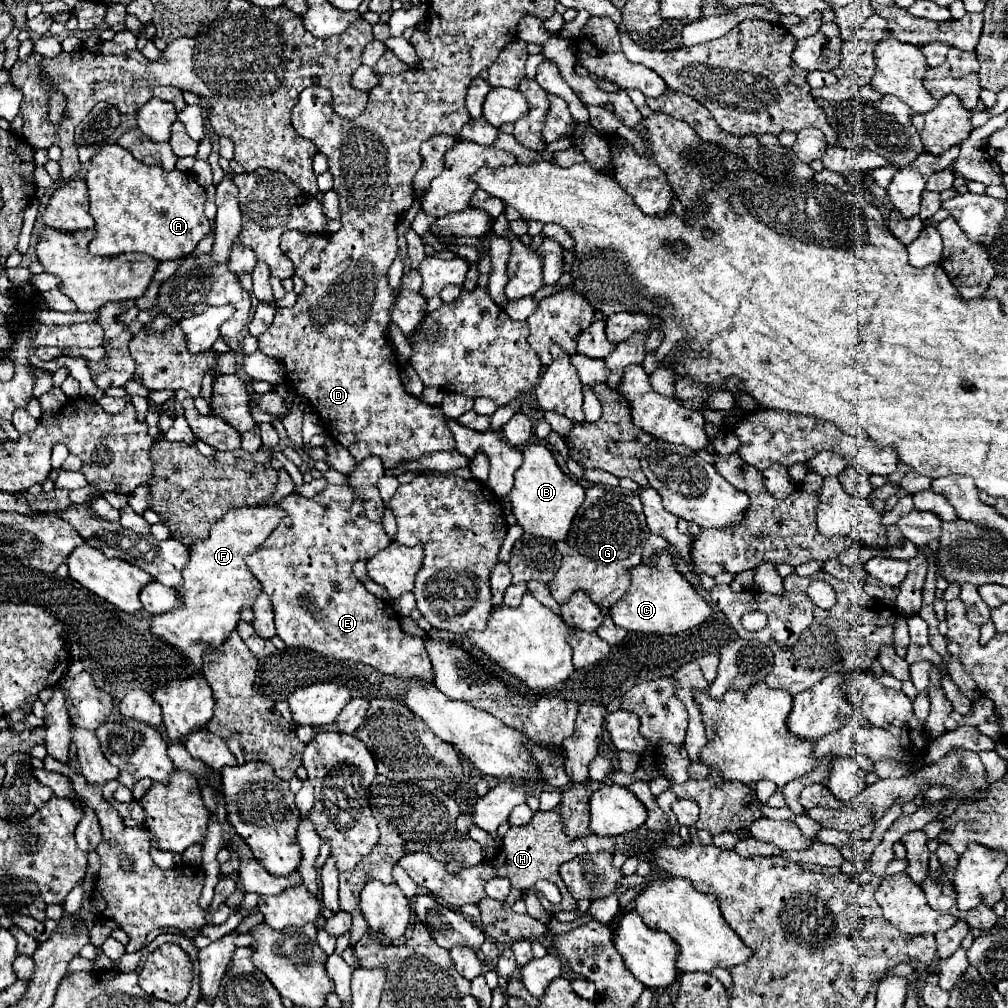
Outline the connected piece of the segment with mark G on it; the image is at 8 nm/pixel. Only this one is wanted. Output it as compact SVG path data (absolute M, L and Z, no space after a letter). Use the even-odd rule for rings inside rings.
M604 486L586 488L586 498L578 508L570 534L564 542L558 542L562 554L562 566L548 582L550 594L558 604L570 600L578 590L586 592L598 606L610 608L630 586L630 568L642 560L642 546L650 536L642 502L636 494L622 494Z

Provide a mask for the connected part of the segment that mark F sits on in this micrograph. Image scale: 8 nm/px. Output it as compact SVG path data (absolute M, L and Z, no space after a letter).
M278 504L230 510L222 520L212 524L208 538L190 544L188 566L182 570L184 582L180 588L174 588L182 600L182 608L152 616L150 622L150 632L160 636L166 646L182 654L186 662L186 676L202 668L200 646L220 646L236 630L242 608L252 606L254 598L262 592L260 582L248 572L244 558L262 546L282 516L284 512Z

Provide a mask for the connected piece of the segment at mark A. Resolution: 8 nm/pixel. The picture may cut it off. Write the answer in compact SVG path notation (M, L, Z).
M118 144L104 146L90 160L86 184L90 216L96 222L96 236L88 244L94 256L144 252L158 262L176 260L194 252L198 242L212 230L204 214L206 192L192 172L164 172L158 166L144 166Z

